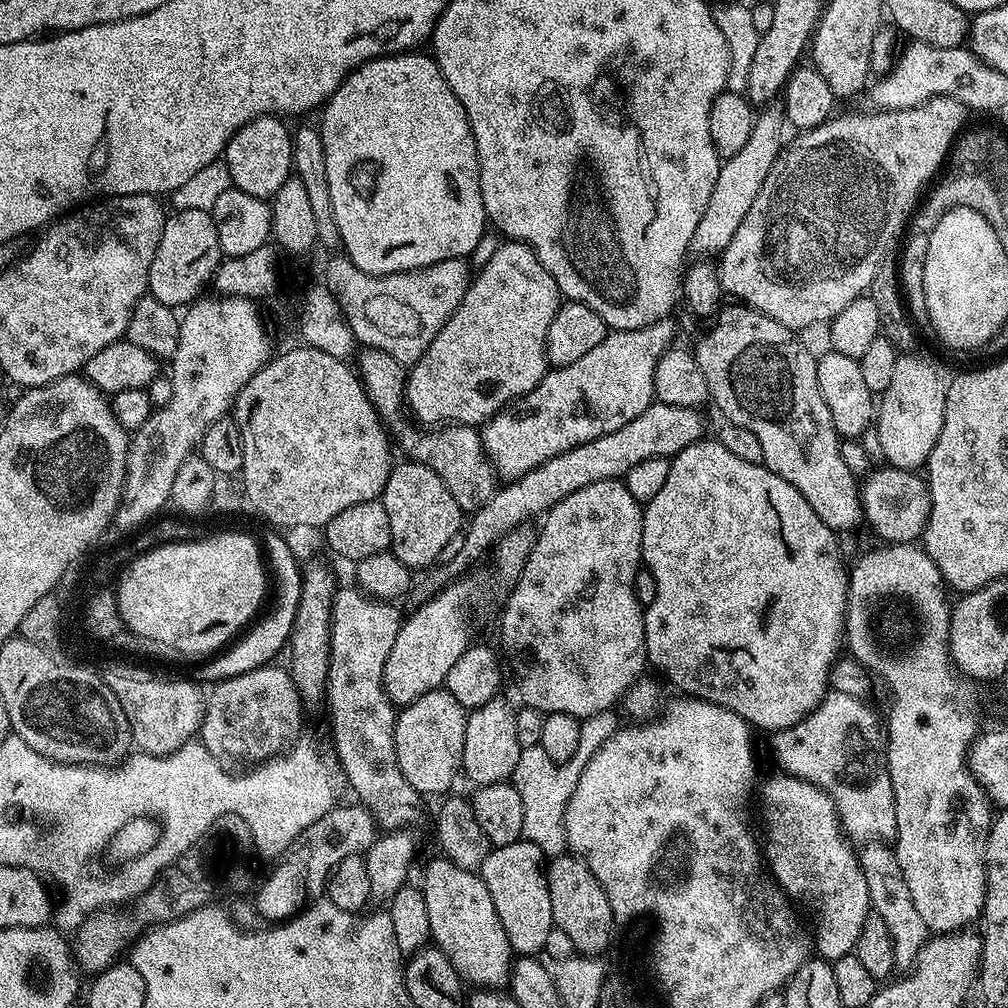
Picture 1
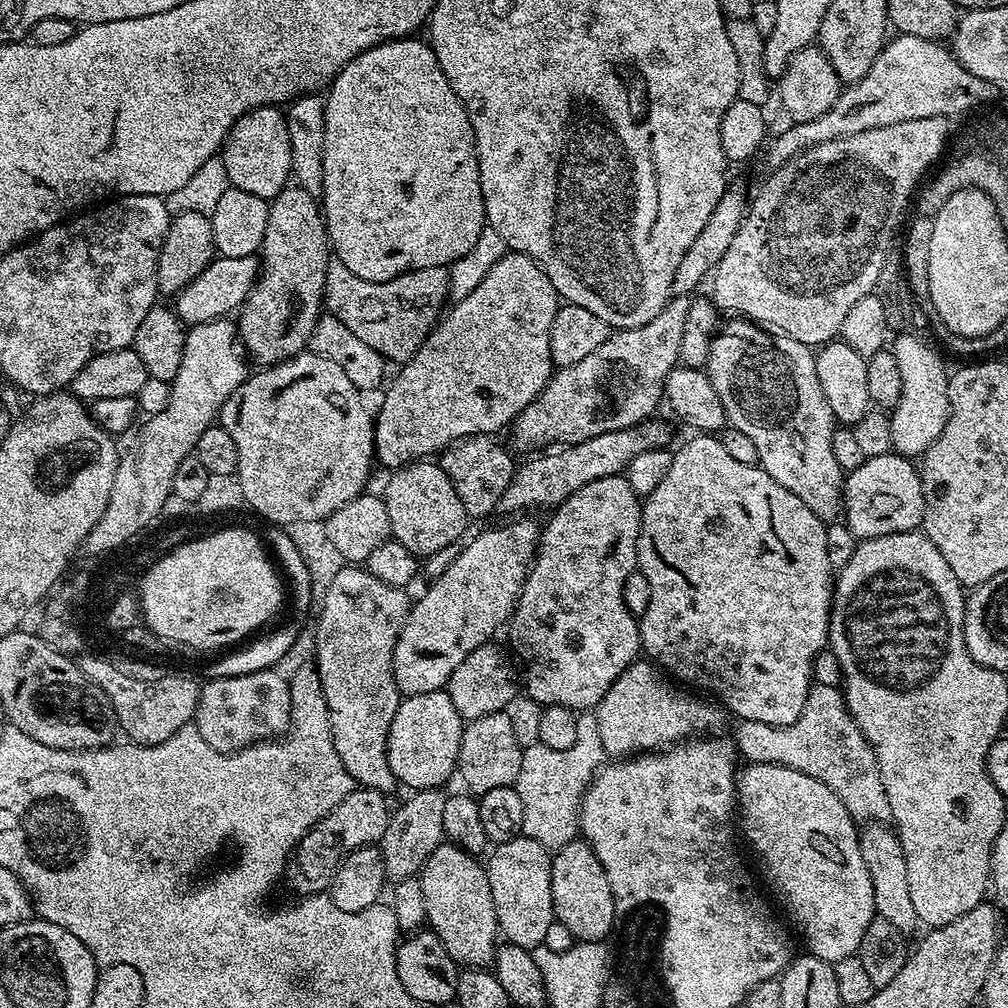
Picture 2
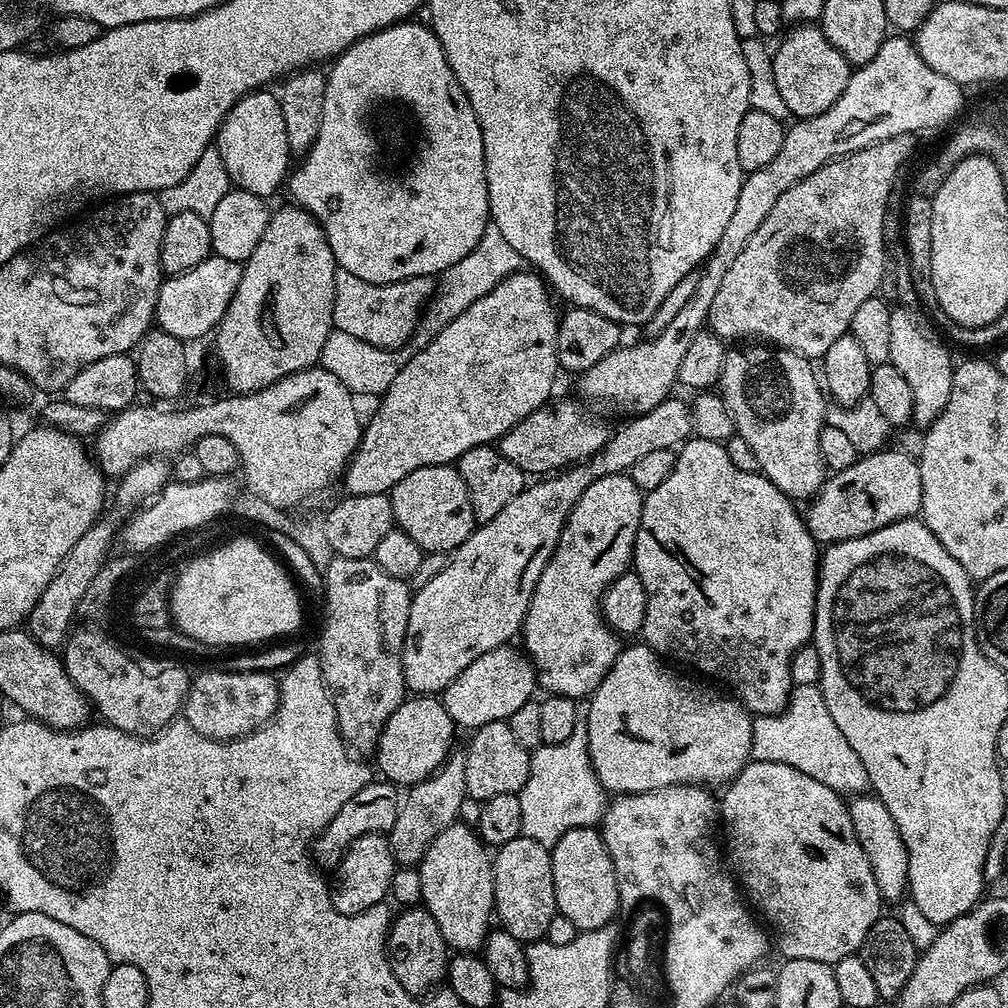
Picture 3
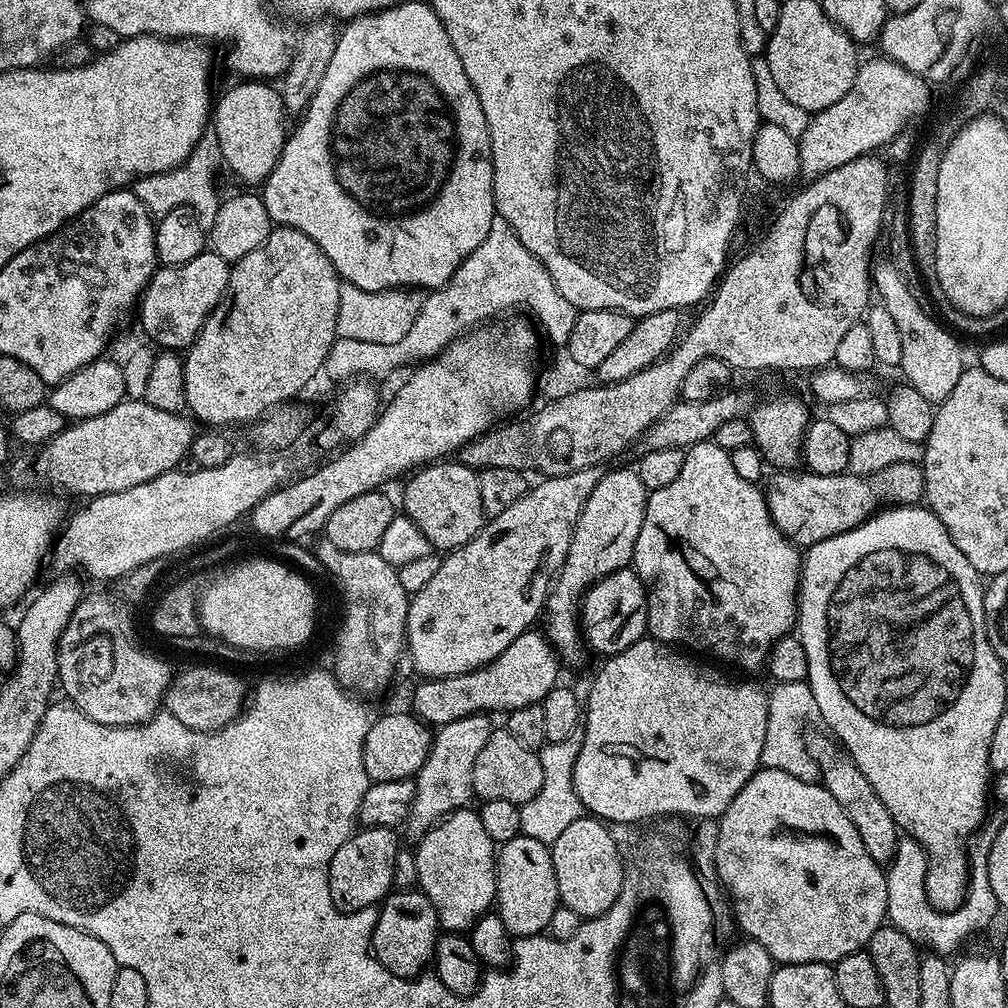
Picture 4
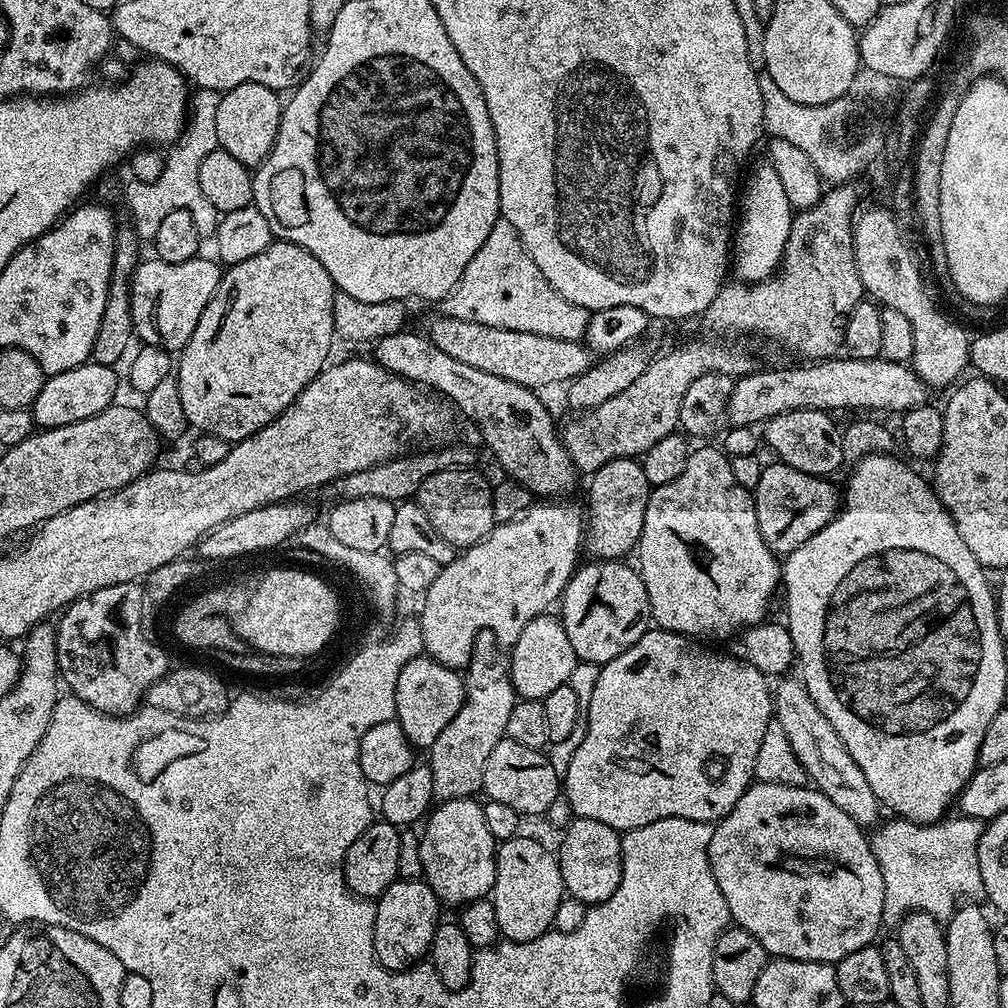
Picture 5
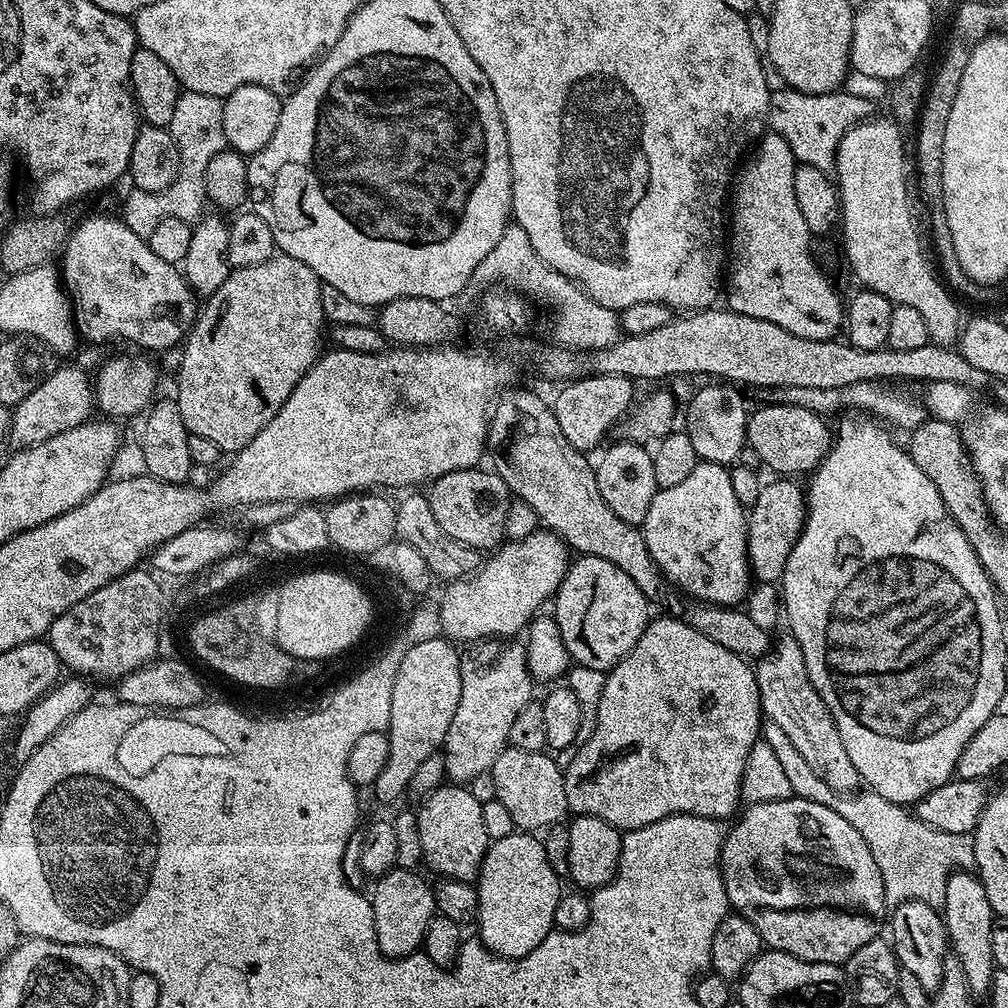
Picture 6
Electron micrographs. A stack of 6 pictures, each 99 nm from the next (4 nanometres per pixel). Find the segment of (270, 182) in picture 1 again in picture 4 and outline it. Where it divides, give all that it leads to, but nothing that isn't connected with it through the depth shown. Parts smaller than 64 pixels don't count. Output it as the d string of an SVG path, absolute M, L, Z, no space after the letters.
M236 82L229 92L219 93L218 99L214 104L214 129L218 138L218 146L221 147L221 158L223 167L229 168L238 179L241 185L252 186L248 184L263 185L264 179L272 173L274 166L278 162L278 158L284 149L284 141L286 139L286 128L284 132L284 119L286 113L284 111L284 103L280 97L279 91L275 87L272 88L268 82Z

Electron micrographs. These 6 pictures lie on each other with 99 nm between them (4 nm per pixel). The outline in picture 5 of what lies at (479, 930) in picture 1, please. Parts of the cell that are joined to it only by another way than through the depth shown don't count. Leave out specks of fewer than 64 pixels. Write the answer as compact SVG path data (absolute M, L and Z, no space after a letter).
M458 798L437 803L423 825L424 832L420 836L423 879L434 890L441 905L463 906L485 899L494 886L498 842L486 826L484 804L478 801Z

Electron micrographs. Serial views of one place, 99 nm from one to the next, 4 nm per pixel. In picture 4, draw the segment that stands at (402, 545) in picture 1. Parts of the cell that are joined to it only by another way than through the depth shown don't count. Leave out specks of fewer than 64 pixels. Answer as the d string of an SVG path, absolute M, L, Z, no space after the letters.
M432 462L419 470L413 471L407 477L407 480L409 479L408 485L404 488L404 508L402 504L403 515L409 516L418 526L418 530L422 530L422 534L426 534L426 538L430 538L432 547L436 550L441 550L440 548L444 548L443 550L461 548L463 544L473 540L486 523L477 469L468 468L459 462L444 463L448 462Z

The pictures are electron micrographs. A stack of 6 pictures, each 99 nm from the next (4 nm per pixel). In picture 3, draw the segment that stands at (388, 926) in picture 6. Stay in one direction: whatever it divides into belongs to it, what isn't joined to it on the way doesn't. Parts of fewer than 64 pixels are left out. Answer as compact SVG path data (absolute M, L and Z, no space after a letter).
M408 906L404 912L395 917L388 929L386 955L390 962L390 970L394 970L394 978L398 978L398 986L412 996L423 997L437 987L436 983L445 979L450 959L450 949L442 938L442 930L438 930L438 922L423 906Z

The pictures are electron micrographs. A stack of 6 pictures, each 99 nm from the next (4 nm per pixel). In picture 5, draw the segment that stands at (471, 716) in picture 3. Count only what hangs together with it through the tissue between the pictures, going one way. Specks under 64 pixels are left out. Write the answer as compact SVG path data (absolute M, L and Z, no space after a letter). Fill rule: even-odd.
M550 612L531 619L510 648L512 685L517 695L525 700L544 699L558 686L569 683L577 663L574 648L566 635L564 624L557 615ZM421 654L400 668L395 719L407 734L413 749L428 750L438 734L450 726L450 718L462 710L465 699L464 676L457 669L442 666L431 656Z

